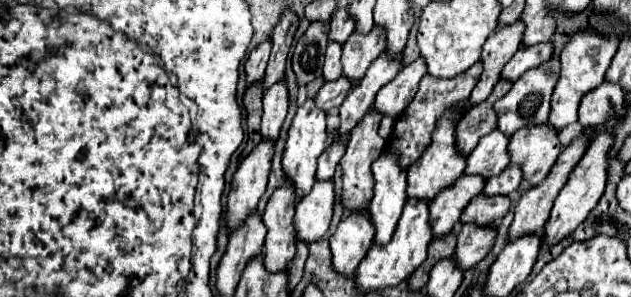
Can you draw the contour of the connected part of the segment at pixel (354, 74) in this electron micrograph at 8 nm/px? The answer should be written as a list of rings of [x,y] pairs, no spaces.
[[[374,27],[370,35],[352,33],[348,43],[344,43],[344,53],[342,53],[344,77],[350,83],[362,79],[372,61],[376,61],[382,51],[384,51],[384,39],[380,39],[380,27]]]

